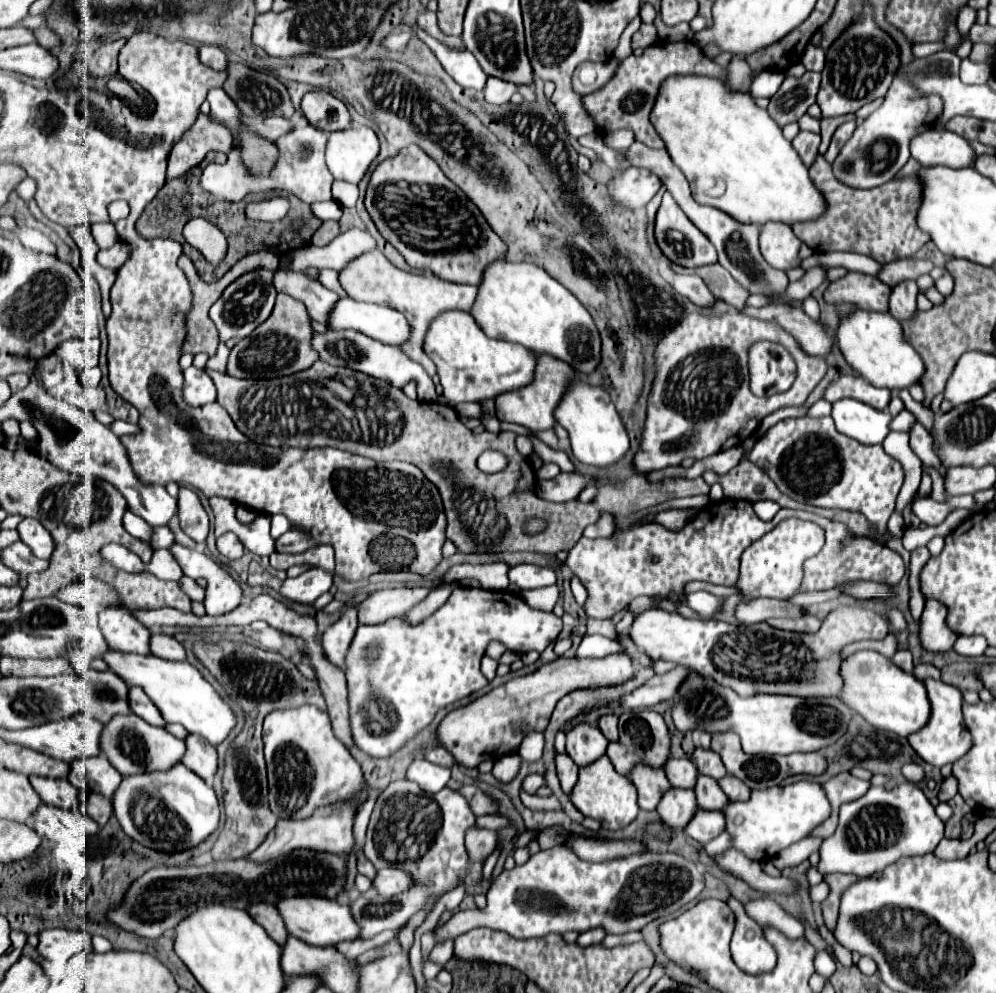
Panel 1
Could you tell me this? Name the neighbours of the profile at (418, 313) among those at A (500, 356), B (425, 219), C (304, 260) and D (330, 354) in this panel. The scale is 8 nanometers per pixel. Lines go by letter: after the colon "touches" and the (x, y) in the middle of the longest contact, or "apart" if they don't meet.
A: touches (427, 332)
B: touches (455, 282)
C: touches (357, 258)
D: touches (415, 361)

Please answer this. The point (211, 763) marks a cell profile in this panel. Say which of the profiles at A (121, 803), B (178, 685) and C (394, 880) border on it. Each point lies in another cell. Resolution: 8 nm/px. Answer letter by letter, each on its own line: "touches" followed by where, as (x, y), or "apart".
A: touches (196, 774)
B: touches (203, 737)
C: apart

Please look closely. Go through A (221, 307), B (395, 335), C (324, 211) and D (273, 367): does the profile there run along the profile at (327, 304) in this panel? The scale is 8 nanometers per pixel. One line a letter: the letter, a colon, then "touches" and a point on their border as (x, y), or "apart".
A: touches (273, 284)
B: touches (331, 313)
C: apart
D: touches (298, 299)

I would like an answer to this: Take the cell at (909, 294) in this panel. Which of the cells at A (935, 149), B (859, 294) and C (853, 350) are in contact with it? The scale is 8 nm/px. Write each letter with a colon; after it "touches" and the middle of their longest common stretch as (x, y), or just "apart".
A: apart
B: touches (888, 299)
C: touches (893, 318)

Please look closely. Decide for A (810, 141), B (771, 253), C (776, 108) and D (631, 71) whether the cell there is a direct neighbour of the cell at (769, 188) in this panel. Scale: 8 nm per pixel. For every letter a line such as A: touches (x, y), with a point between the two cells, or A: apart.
A: touches (798, 154)
B: touches (777, 221)
C: touches (773, 118)
D: touches (659, 92)

